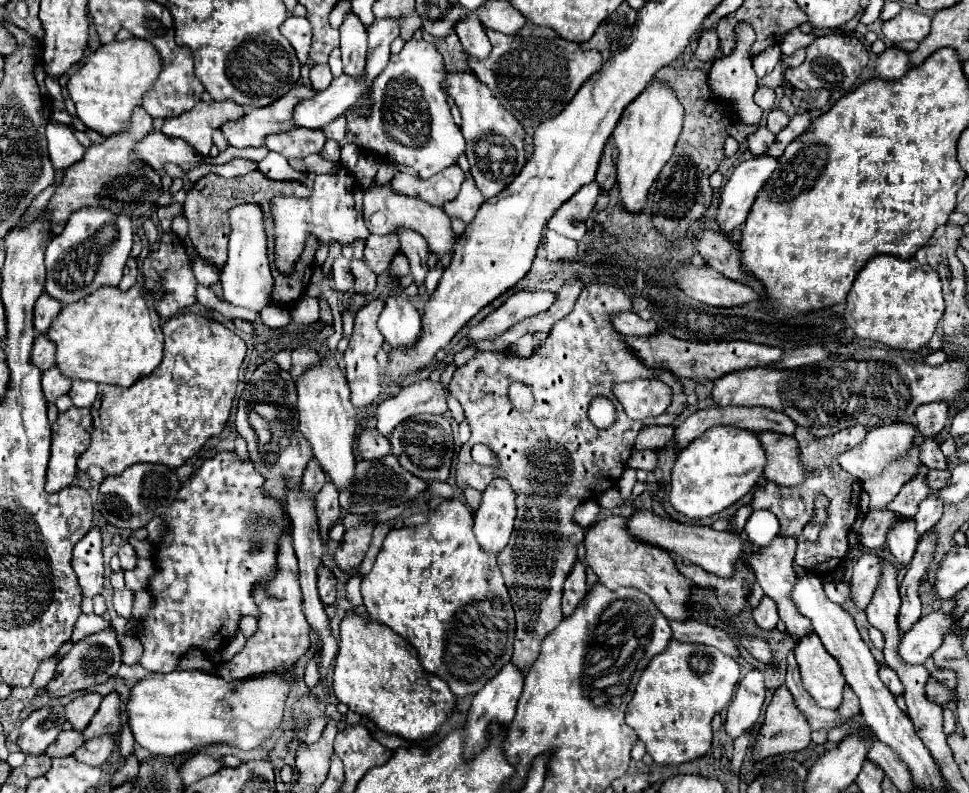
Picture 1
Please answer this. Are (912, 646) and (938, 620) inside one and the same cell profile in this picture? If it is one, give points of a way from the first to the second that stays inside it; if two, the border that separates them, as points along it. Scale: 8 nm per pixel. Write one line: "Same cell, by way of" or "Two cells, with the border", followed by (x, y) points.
Same cell, by way of (921, 630)

